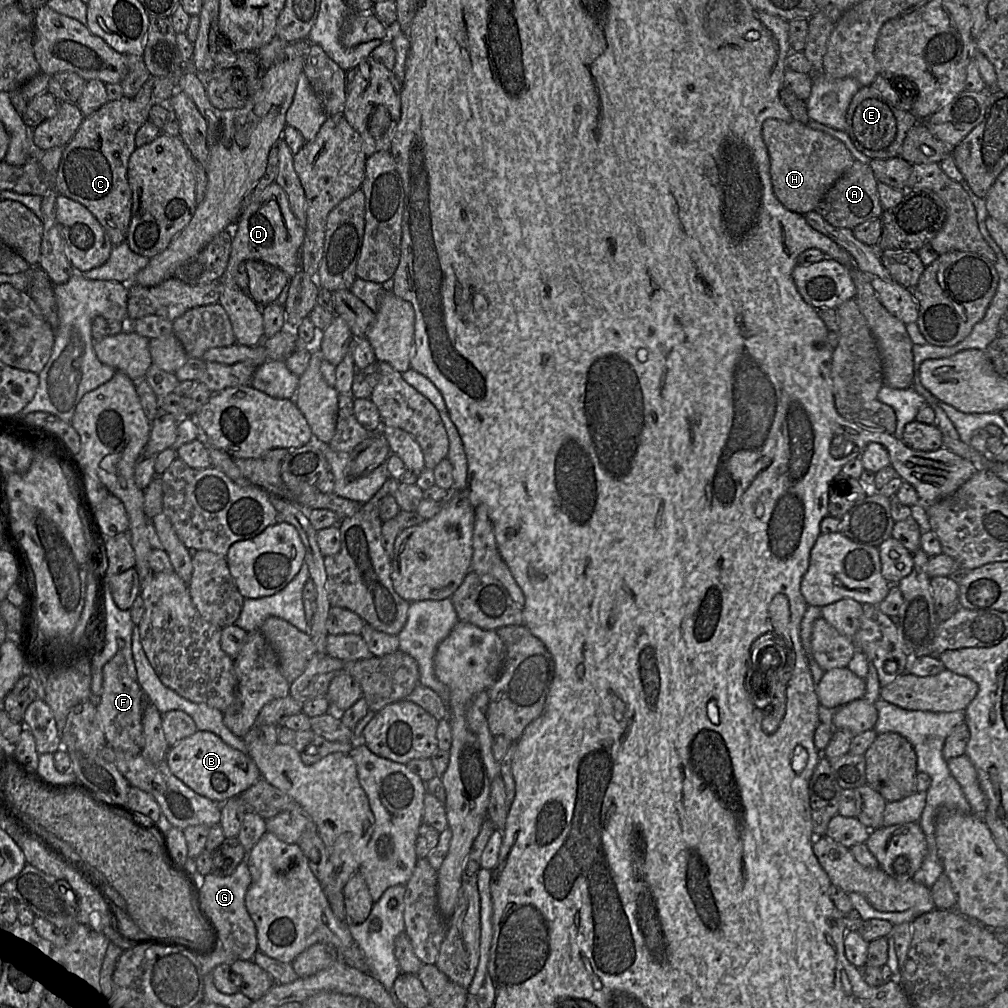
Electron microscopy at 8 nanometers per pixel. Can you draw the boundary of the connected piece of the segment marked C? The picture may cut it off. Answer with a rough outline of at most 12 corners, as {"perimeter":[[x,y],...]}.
{"perimeter":[[181,75],[84,118],[63,148],[55,191],[126,240],[135,135]]}

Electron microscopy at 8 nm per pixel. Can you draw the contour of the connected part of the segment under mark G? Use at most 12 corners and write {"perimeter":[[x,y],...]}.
{"perimeter":[[247,861],[198,882],[218,944],[253,960],[256,926],[245,906]]}

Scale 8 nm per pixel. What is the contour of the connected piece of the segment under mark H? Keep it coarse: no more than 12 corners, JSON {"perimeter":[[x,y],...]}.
{"perimeter":[[766,119],[773,191],[813,211],[855,162],[839,139]]}

